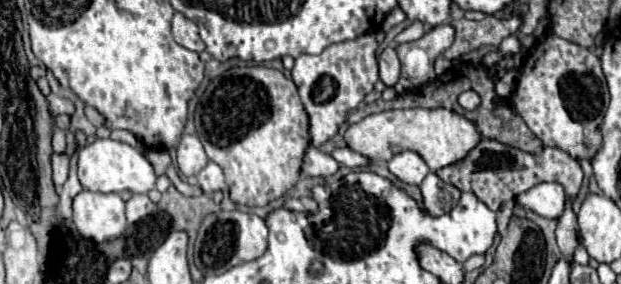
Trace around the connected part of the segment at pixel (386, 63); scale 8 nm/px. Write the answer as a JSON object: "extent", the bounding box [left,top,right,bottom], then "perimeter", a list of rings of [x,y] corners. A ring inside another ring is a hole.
{"extent":[378,45,400,87],"perimeter":[[[392,45],[386,47],[378,57],[378,67],[380,67],[380,79],[384,81],[384,85],[394,87],[400,77],[400,59]]]}

